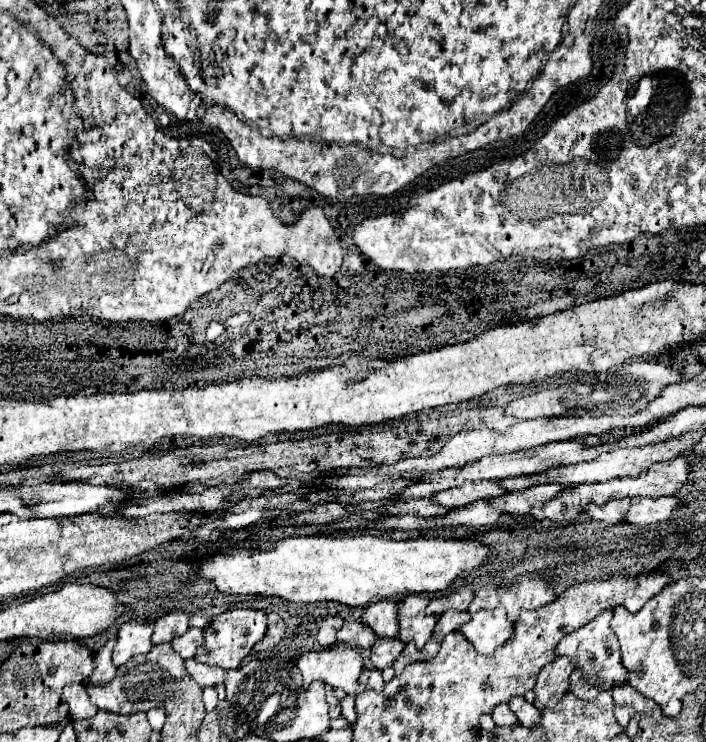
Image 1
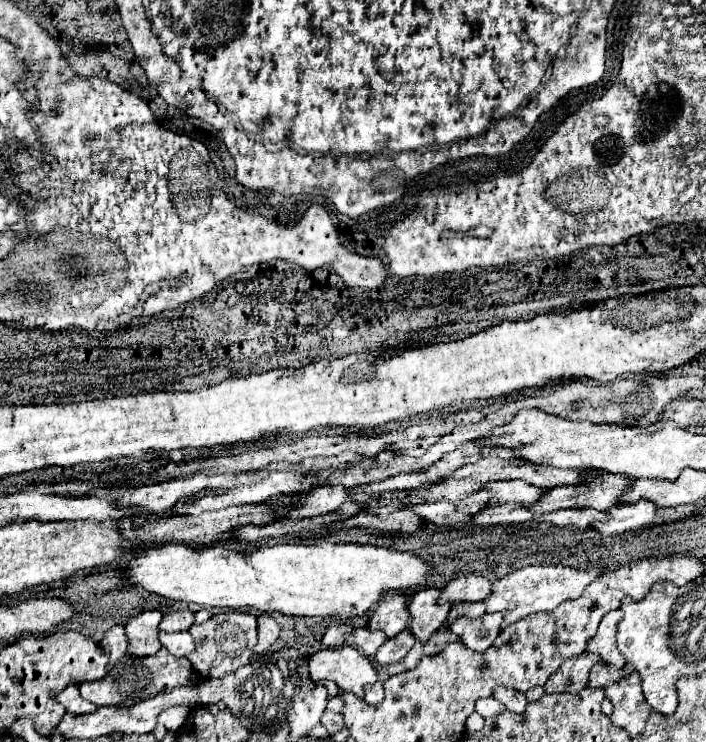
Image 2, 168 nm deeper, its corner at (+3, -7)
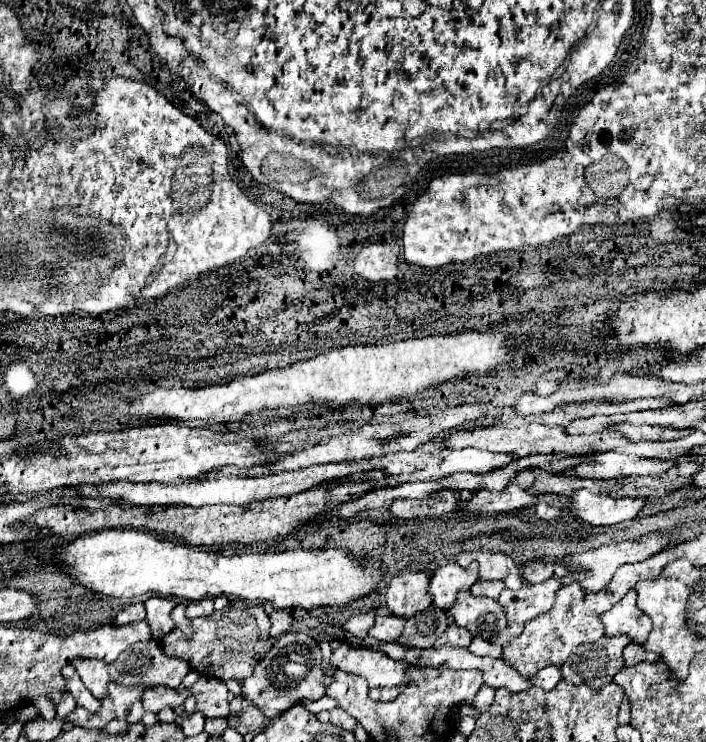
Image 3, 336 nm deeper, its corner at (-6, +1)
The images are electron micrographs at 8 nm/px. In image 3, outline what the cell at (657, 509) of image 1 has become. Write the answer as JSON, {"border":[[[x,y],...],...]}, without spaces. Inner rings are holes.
{"border":[[[582,489],[576,495],[570,497],[570,505],[566,505],[566,511],[572,513],[574,517],[578,517],[580,521],[588,523],[588,525],[600,525],[600,527],[610,527],[610,525],[620,525],[624,521],[638,521],[642,519],[642,515],[638,517],[638,513],[642,513],[642,509],[646,507],[648,499],[630,499],[630,497],[612,497],[608,493],[594,493],[590,489]]]}

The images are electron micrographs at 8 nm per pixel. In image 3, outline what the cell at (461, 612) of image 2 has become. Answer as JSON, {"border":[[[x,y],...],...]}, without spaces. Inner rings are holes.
{"border":[[[476,581],[474,587],[470,589],[474,595],[486,595],[490,599],[498,599],[500,591],[504,589],[504,583],[502,581]]]}

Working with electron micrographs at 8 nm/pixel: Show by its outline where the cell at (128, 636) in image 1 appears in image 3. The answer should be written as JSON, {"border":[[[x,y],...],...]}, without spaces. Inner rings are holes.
{"border":[[[150,597],[144,605],[148,611],[146,621],[152,629],[152,635],[156,641],[162,641],[162,637],[174,629],[174,621],[172,621],[170,613],[176,607],[176,601],[168,599],[168,597]]]}

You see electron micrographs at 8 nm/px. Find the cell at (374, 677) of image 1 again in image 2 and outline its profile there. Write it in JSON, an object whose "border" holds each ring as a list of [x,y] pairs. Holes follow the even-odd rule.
{"border":[[[375,681],[373,685],[369,685],[369,687],[365,687],[365,697],[363,697],[367,703],[371,703],[371,705],[377,705],[377,703],[381,703],[381,699],[383,699],[383,683],[381,681]]]}

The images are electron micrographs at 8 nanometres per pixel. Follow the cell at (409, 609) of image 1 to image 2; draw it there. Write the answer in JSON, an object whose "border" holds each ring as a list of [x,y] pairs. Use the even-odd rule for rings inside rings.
{"border":[[[423,587],[419,589],[409,603],[409,615],[411,615],[411,623],[409,623],[409,631],[413,633],[413,637],[419,643],[427,643],[427,639],[439,629],[443,627],[447,613],[451,609],[449,603],[439,605],[439,589],[435,587]]]}

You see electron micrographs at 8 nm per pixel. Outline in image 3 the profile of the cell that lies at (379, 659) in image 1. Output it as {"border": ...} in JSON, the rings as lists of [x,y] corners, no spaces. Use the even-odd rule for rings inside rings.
{"border":[[[430,605],[418,615],[406,619],[406,629],[400,635],[398,643],[404,643],[406,647],[420,647],[420,649],[432,647],[436,639],[442,635],[442,631],[446,631],[448,617],[450,617],[448,611]]]}

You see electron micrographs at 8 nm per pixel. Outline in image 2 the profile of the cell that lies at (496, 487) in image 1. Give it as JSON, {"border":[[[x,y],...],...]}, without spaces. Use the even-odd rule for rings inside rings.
{"border":[[[493,481],[487,483],[483,489],[495,495],[495,501],[491,503],[521,503],[521,505],[531,505],[545,493],[545,489],[533,487],[523,481]]]}

